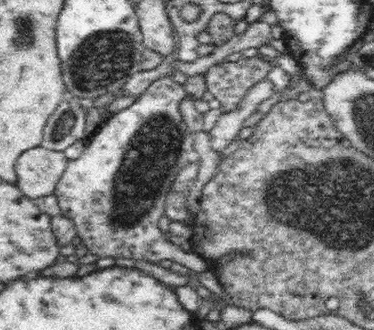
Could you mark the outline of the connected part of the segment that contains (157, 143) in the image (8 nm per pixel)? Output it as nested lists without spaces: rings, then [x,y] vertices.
[[[161,77],[159,80],[152,82],[144,91],[139,95],[138,99],[128,108],[123,109],[113,118],[109,119],[107,124],[103,124],[101,128],[97,128],[96,131],[87,139],[86,147],[79,158],[69,161],[61,178],[57,181],[56,187],[52,192],[52,195],[57,199],[60,215],[65,218],[72,219],[75,225],[76,236],[80,238],[81,243],[90,253],[97,254],[99,257],[114,257],[114,260],[119,260],[119,257],[126,257],[129,260],[145,260],[145,262],[158,263],[160,260],[172,260],[179,262],[196,273],[200,273],[208,269],[207,263],[200,256],[195,253],[188,253],[183,251],[182,247],[173,245],[171,240],[168,240],[168,232],[163,232],[163,228],[159,228],[159,218],[164,215],[165,197],[169,192],[171,183],[175,180],[177,174],[189,162],[189,156],[193,152],[193,140],[191,140],[191,131],[187,129],[187,125],[182,119],[182,113],[179,112],[179,102],[186,96],[186,91],[182,85],[173,81],[172,77]]]

